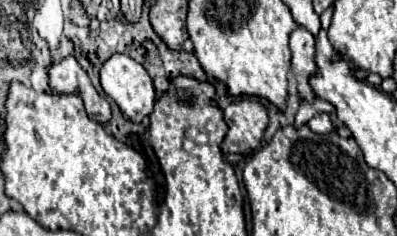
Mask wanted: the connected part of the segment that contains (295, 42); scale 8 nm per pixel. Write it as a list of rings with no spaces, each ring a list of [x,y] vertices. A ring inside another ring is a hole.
[[[298,28],[290,36],[290,50],[292,50],[292,74],[298,82],[298,96],[300,100],[312,102],[316,98],[316,92],[310,86],[310,78],[318,72],[314,52],[316,52],[316,40],[306,28]]]

